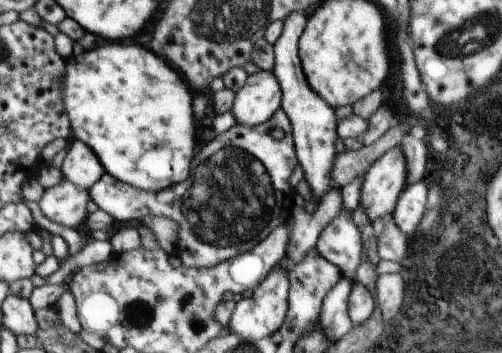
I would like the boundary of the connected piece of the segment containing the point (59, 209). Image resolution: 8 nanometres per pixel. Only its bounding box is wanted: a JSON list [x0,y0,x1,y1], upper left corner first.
[39,178,91,230]

